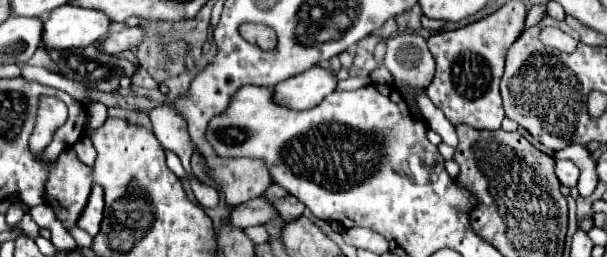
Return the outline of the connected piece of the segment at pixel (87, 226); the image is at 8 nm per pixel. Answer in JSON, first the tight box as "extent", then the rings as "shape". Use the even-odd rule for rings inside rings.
{"extent":[77,185,103,235],"shape":[[[93,185],[93,191],[91,191],[91,197],[77,221],[77,227],[85,229],[89,235],[97,235],[99,231],[99,223],[103,219],[103,189],[99,185]]]}

